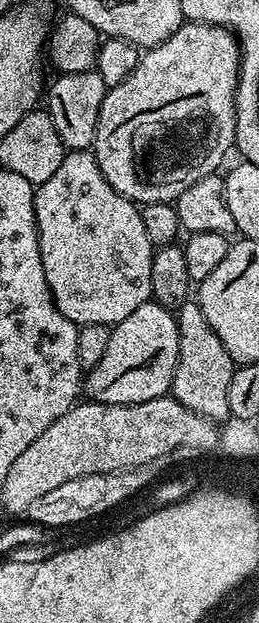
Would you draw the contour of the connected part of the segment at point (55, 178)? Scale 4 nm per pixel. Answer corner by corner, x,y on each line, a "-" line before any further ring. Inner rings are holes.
65,151
64,157
62,158
62,166
58,166
58,170
54,170
54,175
46,178
46,182
39,184
35,189
35,194
34,210
36,211
38,246
42,254
42,270
46,270
46,282
50,286
52,300
58,306
58,310
62,310
62,314
66,314
66,318
70,318
77,326
82,324
106,324
115,326
121,324
126,318
130,318
130,314
134,314
134,310
138,310
138,306
147,304
152,300
150,262
152,261
154,246
150,242
150,238
146,238
146,226
142,226
140,208
133,201
128,200
125,196
116,192
114,186
110,186
110,182
102,174
95,155
91,151

